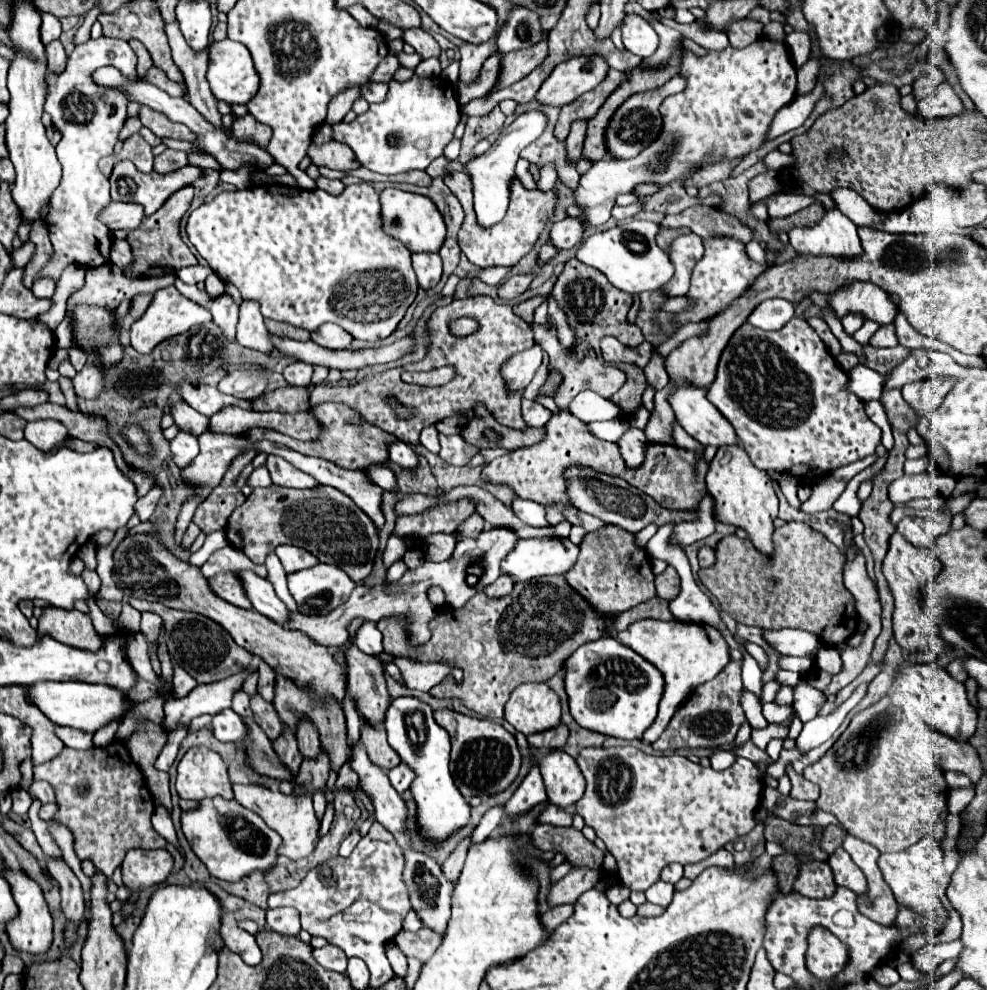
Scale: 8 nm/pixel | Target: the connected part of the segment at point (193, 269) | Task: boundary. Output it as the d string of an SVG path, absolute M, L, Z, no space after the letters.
M196 264L196 266L188 266L188 268L182 268L176 276L184 282L184 284L196 284L196 282L202 282L202 280L206 280L206 276L210 274L212 270L210 268L204 268L204 266L200 266L200 264Z

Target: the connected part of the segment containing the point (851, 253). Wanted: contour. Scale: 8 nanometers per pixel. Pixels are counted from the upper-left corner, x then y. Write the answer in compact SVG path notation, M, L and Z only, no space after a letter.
M828 210L814 228L796 228L788 232L790 246L802 256L832 256L858 260L862 256L856 224L840 210Z

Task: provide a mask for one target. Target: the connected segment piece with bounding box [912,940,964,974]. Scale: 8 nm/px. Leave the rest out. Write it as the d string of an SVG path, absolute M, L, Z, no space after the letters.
M952 940L948 944L932 944L932 946L924 946L918 952L914 952L912 962L924 974L934 974L944 960L948 958L956 960L962 950L964 950L962 940Z

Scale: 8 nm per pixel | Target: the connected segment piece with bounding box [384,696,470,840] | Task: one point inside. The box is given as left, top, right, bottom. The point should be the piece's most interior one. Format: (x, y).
(412, 732)

